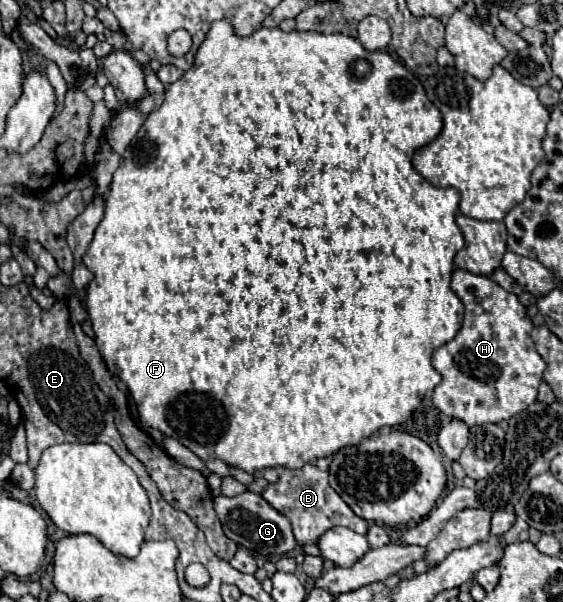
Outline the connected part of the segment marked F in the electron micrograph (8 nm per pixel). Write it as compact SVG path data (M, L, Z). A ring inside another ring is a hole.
M215 21L199 47L195 55L195 63L189 71L183 73L183 77L175 83L171 83L165 91L165 101L159 107L157 113L151 113L139 133L133 137L131 145L125 149L121 155L121 165L113 173L113 181L109 187L109 197L105 199L105 215L95 229L95 237L89 243L83 263L87 265L89 271L93 271L93 281L87 287L87 313L93 331L95 331L95 343L101 351L101 357L105 359L107 367L111 369L113 375L117 375L133 395L139 411L139 421L143 425L149 425L157 431L161 431L167 437L177 439L181 445L185 445L189 451L193 451L201 461L209 459L221 459L229 467L237 467L247 473L263 471L267 467L287 467L287 469L301 469L305 463L311 463L315 459L333 455L335 451L347 447L347 445L359 445L361 439L369 437L371 433L379 431L381 427L389 425L401 425L405 423L411 413L419 407L427 391L433 391L435 385L441 381L441 375L433 369L431 365L431 355L437 347L445 345L455 337L455 333L461 329L463 321L463 303L459 297L451 291L451 273L453 273L453 257L455 253L465 245L465 239L455 223L455 215L459 211L459 191L453 187L441 189L433 187L429 181L425 181L411 165L413 153L431 143L443 127L443 119L439 109L431 105L431 101L425 95L423 85L419 79L407 71L397 59L393 59L385 51L367 51L355 37L333 33L333 35L323 35L317 31L291 31L285 33L279 27L275 29L257 29L255 33L247 37L237 37L233 33L233 27L227 21Z

